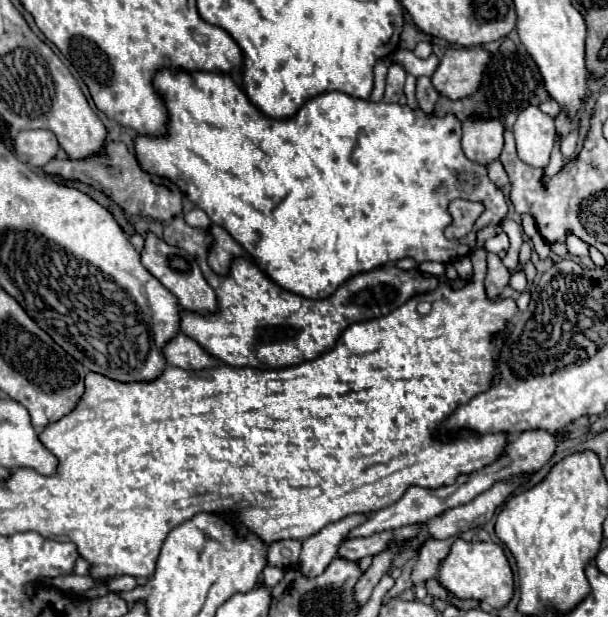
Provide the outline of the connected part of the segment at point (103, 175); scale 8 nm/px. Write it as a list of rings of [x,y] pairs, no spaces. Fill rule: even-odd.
[[[107,142],[105,146],[105,156],[103,158],[87,158],[87,160],[57,160],[53,158],[49,164],[43,166],[45,174],[51,176],[61,176],[65,180],[79,180],[83,184],[93,186],[95,190],[101,190],[107,194],[125,214],[141,214],[141,216],[151,216],[157,220],[171,220],[175,216],[181,216],[181,190],[177,184],[173,184],[167,178],[161,176],[151,176],[143,172],[133,156],[133,152],[127,150],[125,144],[121,142]]]

